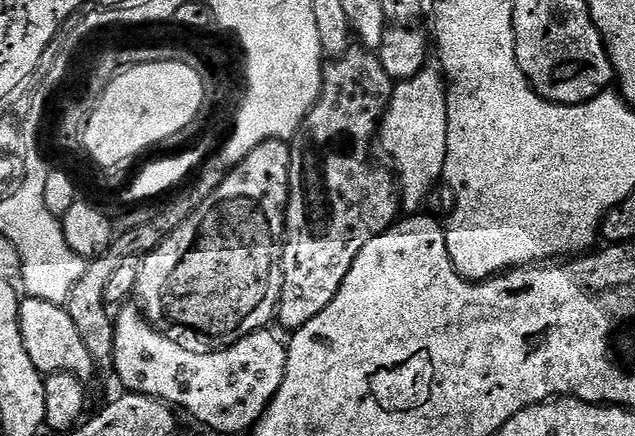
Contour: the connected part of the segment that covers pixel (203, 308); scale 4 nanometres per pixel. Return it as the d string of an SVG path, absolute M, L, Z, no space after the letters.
M267 140L262 142L262 146L254 146L250 154L242 163L236 165L223 177L220 185L206 198L204 202L169 237L148 255L143 257L140 266L140 277L135 295L140 296L139 303L143 311L149 317L164 315L166 319L173 320L176 324L181 324L184 328L189 328L192 332L201 332L204 336L209 336L212 340L224 340L220 342L231 342L240 340L244 336L249 336L255 332L267 329L268 323L276 320L276 309L280 307L282 290L284 289L284 215L288 209L288 183L290 182L290 166L292 165L291 147L283 140Z

